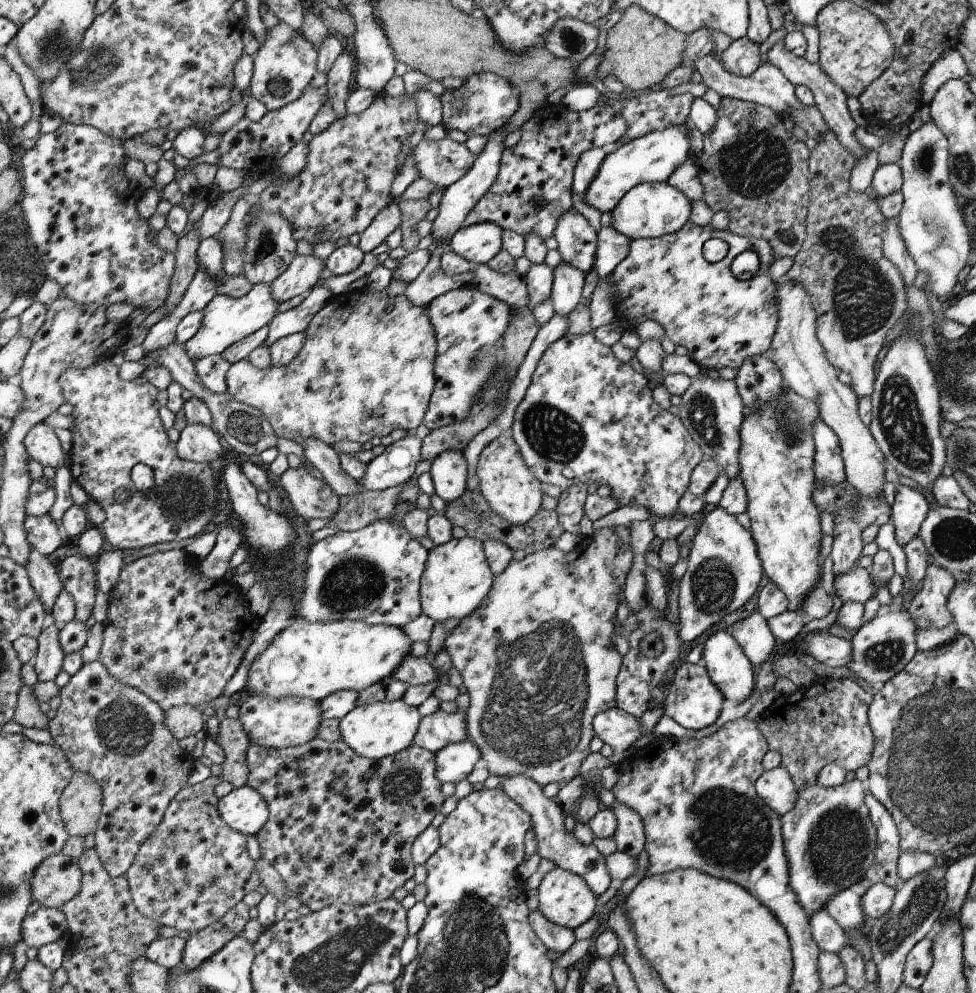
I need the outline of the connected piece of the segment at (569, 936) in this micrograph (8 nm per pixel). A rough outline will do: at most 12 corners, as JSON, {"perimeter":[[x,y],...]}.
{"perimeter":[[538,910],[529,921],[538,938],[564,954],[577,941],[574,930],[552,924]]}

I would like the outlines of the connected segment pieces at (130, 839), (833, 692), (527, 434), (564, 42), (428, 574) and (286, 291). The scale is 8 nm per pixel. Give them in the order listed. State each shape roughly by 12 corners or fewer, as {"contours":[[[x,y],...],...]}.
{"contours":[[[99,658],[48,730],[103,792],[121,877],[188,784],[164,709]],[[850,678],[779,695],[757,723],[796,790],[874,748]],[[592,332],[539,358],[512,438],[543,484],[677,517],[705,456]],[[564,17],[545,38],[554,56],[579,63],[597,49],[594,23]],[[466,535],[428,551],[423,614],[459,621],[495,574]],[[298,255],[271,284],[281,305],[311,290],[325,276],[324,262]]]}

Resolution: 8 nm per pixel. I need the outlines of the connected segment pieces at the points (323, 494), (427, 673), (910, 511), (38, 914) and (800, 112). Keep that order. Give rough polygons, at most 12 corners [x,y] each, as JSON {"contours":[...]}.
{"contours":[[[303,467],[280,475],[306,522],[337,514],[340,497]],[[409,654],[392,677],[416,689],[439,674],[425,656]],[[896,482],[891,521],[903,548],[919,534],[929,502]],[[34,906],[21,924],[29,948],[66,932],[61,909]],[[710,54],[696,59],[707,88],[793,117],[807,136],[830,131],[816,105],[770,63],[749,77],[726,72]]]}

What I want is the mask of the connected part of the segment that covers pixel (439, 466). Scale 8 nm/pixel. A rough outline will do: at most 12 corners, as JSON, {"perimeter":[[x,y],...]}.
{"perimeter":[[441,452],[430,474],[447,503],[468,488],[466,457]]}

